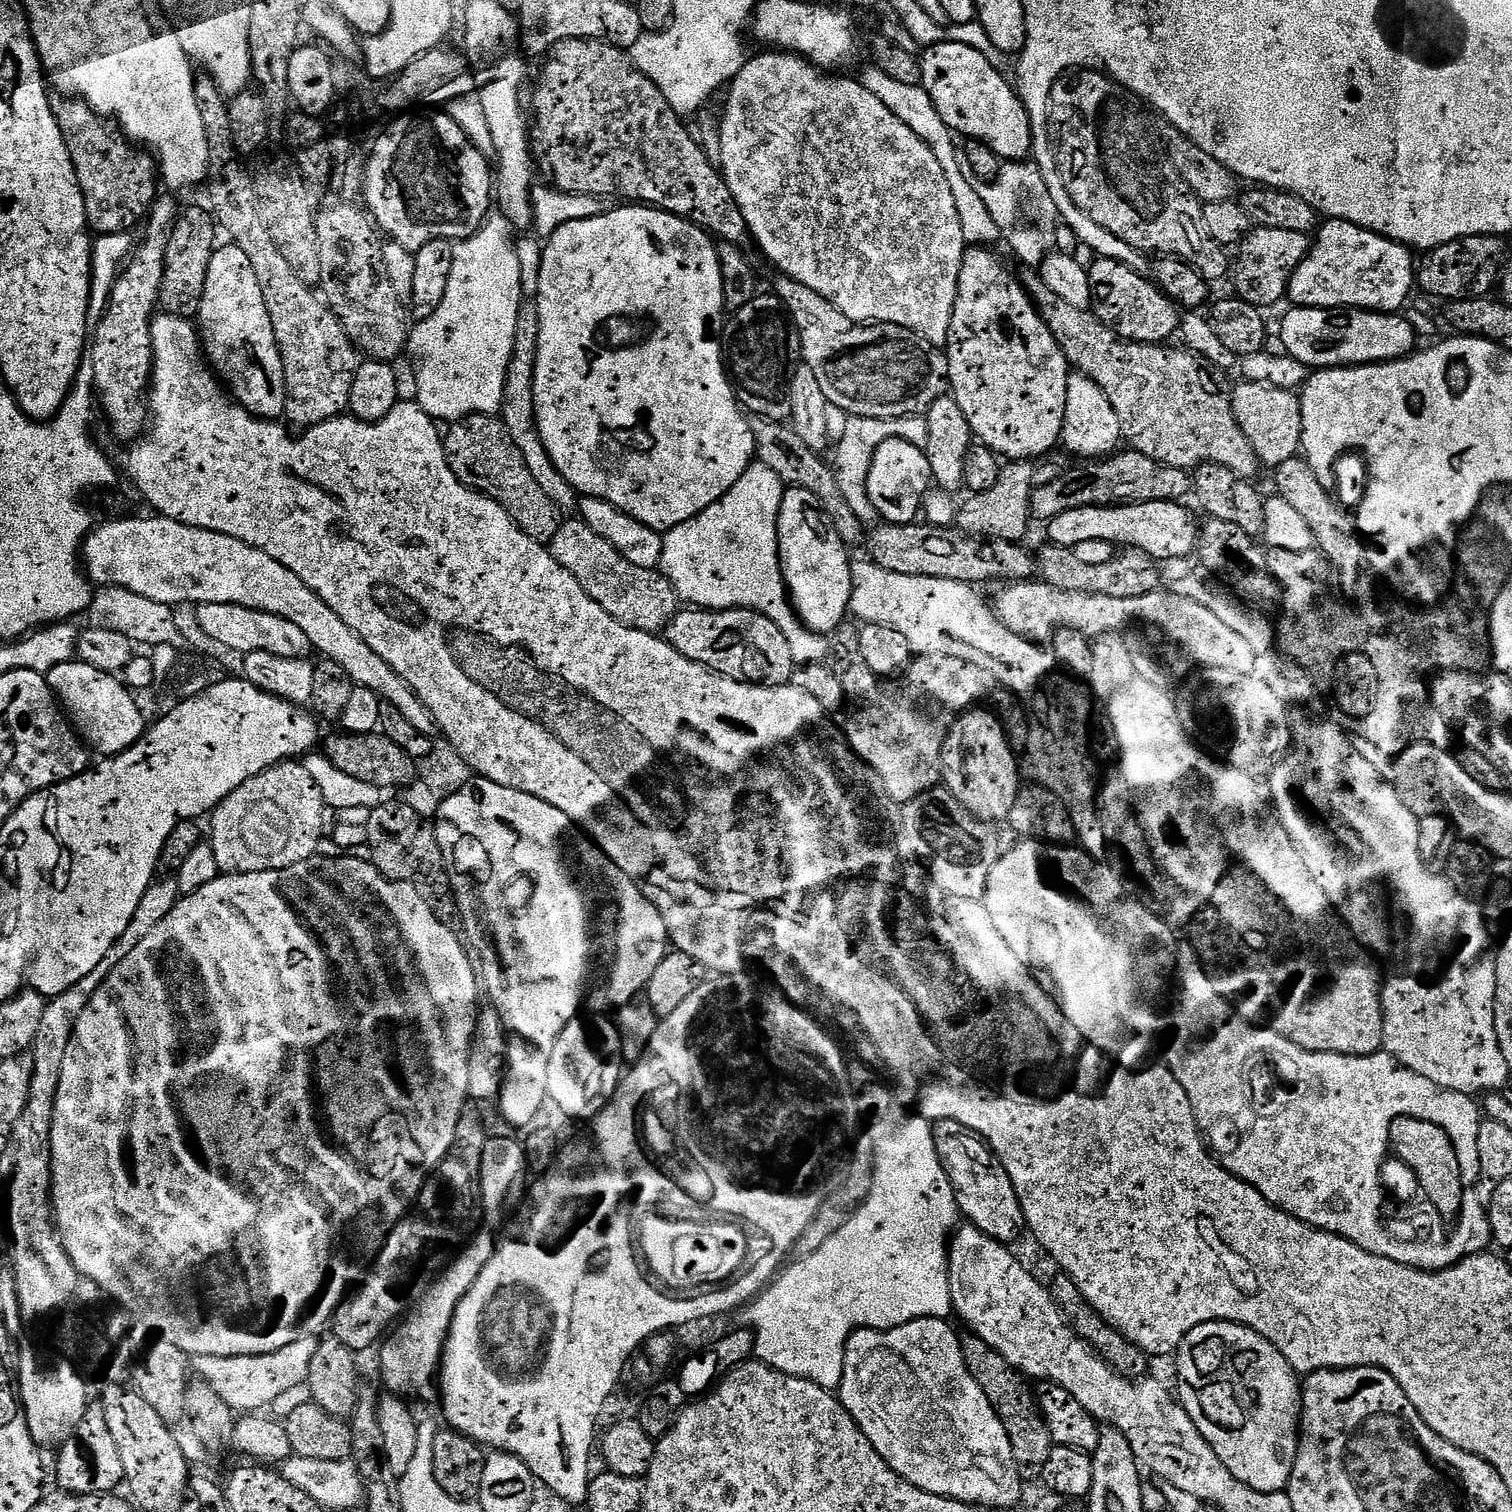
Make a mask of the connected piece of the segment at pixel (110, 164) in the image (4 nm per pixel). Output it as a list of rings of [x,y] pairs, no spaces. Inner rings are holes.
[[[88,124],[78,129],[76,136],[69,135],[67,157],[84,196],[84,212],[88,215],[91,231],[100,236],[114,236],[132,230],[140,219],[141,223],[149,215],[158,196],[156,172],[144,160],[144,154],[123,135],[107,132],[103,128],[105,125],[100,124]]]

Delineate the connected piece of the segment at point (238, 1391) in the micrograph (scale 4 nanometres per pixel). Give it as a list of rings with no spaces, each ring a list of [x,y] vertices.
[[[305,1334],[301,1340],[277,1352],[261,1356],[210,1356],[199,1361],[199,1373],[236,1414],[256,1414],[280,1400],[291,1388],[305,1383],[310,1360],[315,1356],[317,1337]]]

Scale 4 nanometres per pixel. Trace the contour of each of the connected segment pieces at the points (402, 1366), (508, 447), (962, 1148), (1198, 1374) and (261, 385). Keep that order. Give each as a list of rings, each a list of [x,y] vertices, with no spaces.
[[[478,1232],[463,1245],[459,1255],[427,1285],[428,1293],[417,1302],[416,1309],[412,1308],[383,1341],[385,1344],[380,1352],[380,1372],[384,1375],[384,1384],[389,1388],[389,1393],[420,1392],[432,1379],[432,1383],[437,1379],[444,1343],[448,1340],[448,1331],[458,1310],[458,1302],[466,1298],[470,1286],[478,1282],[478,1274],[482,1274],[486,1262],[490,1262],[496,1253],[497,1237],[492,1237],[488,1232]]]
[[[467,416],[464,420],[457,420],[451,425],[449,432],[443,433],[444,442],[444,463],[452,471],[452,475],[466,488],[480,493],[482,496],[500,505],[512,518],[513,524],[524,532],[532,540],[541,546],[551,545],[554,534],[558,534],[562,517],[556,509],[556,504],[544,493],[544,488],[532,477],[520,448],[515,444],[513,433],[508,431],[503,419],[496,416]]]
[[[938,1120],[932,1124],[932,1137],[938,1150],[940,1166],[948,1175],[953,1190],[956,1191],[956,1207],[962,1213],[964,1220],[973,1224],[978,1230],[982,1230],[990,1238],[999,1240],[1001,1244],[1011,1245],[1020,1235],[1025,1235],[1024,1211],[1020,1205],[1018,1194],[1014,1190],[1012,1180],[1006,1174],[1004,1167],[1000,1165],[991,1148],[979,1136],[957,1124],[955,1120]]]
[[[1215,1320],[1214,1322],[1206,1322],[1202,1326],[1194,1326],[1194,1330],[1190,1330],[1190,1334],[1186,1334],[1186,1338],[1176,1349],[1174,1359],[1176,1359],[1175,1395],[1178,1397],[1181,1406],[1186,1410],[1186,1414],[1190,1414],[1194,1426],[1198,1426],[1198,1430],[1204,1435],[1206,1442],[1218,1454],[1221,1462],[1227,1466],[1229,1474],[1235,1480],[1240,1481],[1241,1484],[1253,1488],[1255,1492],[1283,1493],[1287,1489],[1288,1479],[1296,1461],[1296,1451],[1300,1445],[1300,1394],[1302,1391],[1298,1373],[1286,1362],[1284,1355],[1266,1338],[1262,1338],[1257,1332],[1247,1328],[1246,1325]]]
[[[226,244],[225,248],[220,246],[213,251],[206,270],[206,286],[200,299],[198,339],[207,363],[230,393],[231,399],[252,416],[272,422],[277,419],[276,415],[279,417],[284,411],[284,371],[274,338],[274,326],[270,326],[270,314],[266,310],[258,278],[252,273],[250,260],[237,244]]]

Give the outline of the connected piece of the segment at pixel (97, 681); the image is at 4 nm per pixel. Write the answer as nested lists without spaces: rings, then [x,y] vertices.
[[[73,658],[50,669],[46,679],[72,727],[93,753],[101,752],[99,755],[104,758],[117,756],[133,748],[144,735],[146,723],[136,705],[137,697],[115,675],[99,672],[94,666]]]

